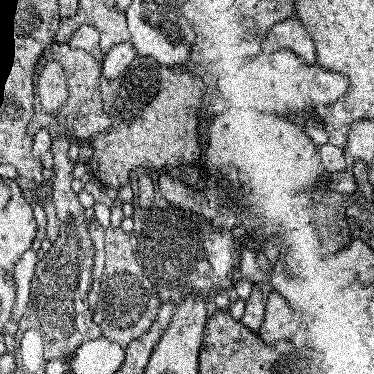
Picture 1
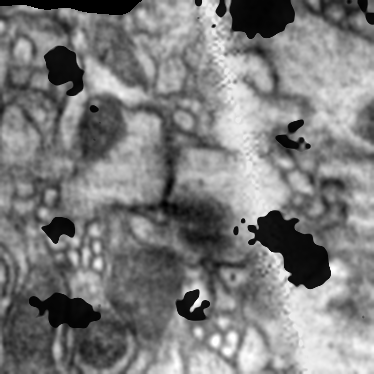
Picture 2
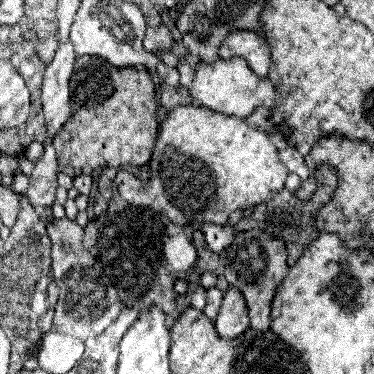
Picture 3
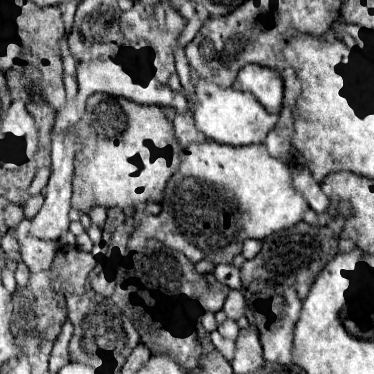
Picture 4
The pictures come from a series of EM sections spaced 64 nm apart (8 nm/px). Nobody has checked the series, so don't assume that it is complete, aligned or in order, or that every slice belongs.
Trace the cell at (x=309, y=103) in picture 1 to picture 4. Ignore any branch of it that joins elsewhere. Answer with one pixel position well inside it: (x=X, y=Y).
(x=229, y=117)

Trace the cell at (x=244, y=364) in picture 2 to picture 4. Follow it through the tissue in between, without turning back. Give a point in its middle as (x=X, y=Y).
(x=249, y=350)

